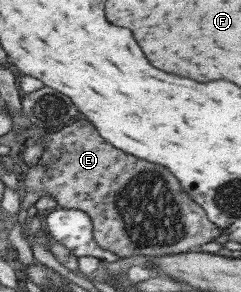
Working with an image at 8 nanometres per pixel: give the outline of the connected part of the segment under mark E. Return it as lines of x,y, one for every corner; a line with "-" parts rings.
87,118
76,121
58,132
48,133
41,139
43,153
37,164
28,169
25,178
24,207
32,207
40,197
50,195
58,206
66,209
81,209
90,214
94,222
94,239
105,250
122,257
140,255
156,257
172,253
188,253
196,247
215,242
224,230
216,225
207,211
185,191
181,181
164,165
128,155
116,149
96,131
94,123

